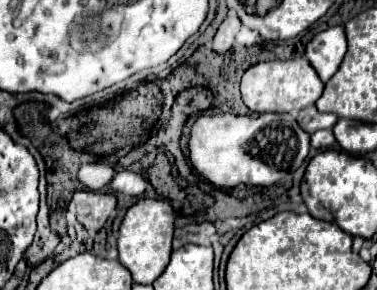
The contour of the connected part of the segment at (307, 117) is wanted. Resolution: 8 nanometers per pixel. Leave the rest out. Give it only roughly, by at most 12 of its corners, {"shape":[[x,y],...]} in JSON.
{"shape":[[305,107],[297,123],[309,135],[331,129],[337,117]]}

